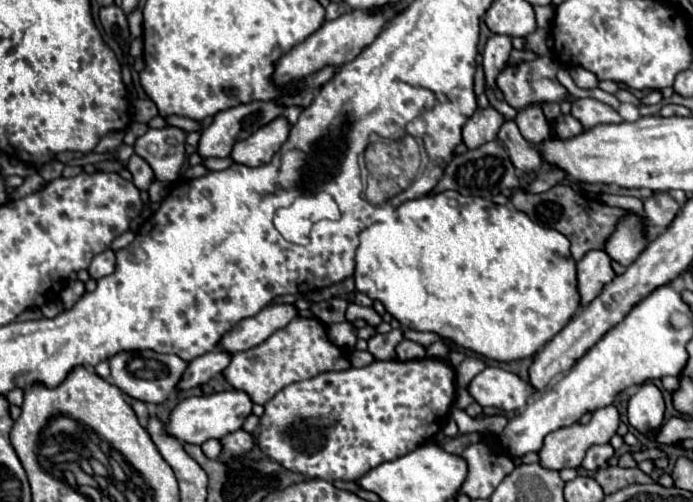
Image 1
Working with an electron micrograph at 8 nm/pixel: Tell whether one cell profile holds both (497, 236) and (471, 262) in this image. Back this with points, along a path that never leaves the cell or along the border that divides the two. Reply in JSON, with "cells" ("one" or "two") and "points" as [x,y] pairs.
{"cells":"one","points":[[496,233]]}

